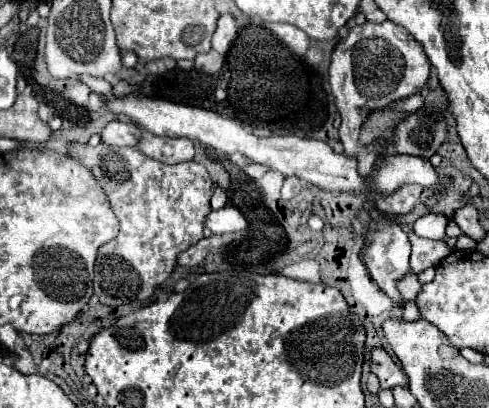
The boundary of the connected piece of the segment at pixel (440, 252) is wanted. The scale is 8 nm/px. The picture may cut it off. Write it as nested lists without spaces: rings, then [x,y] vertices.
[[[409,231],[411,241],[411,269],[413,273],[419,273],[423,269],[435,267],[441,263],[453,249],[447,245],[445,239],[423,239],[415,231]]]

